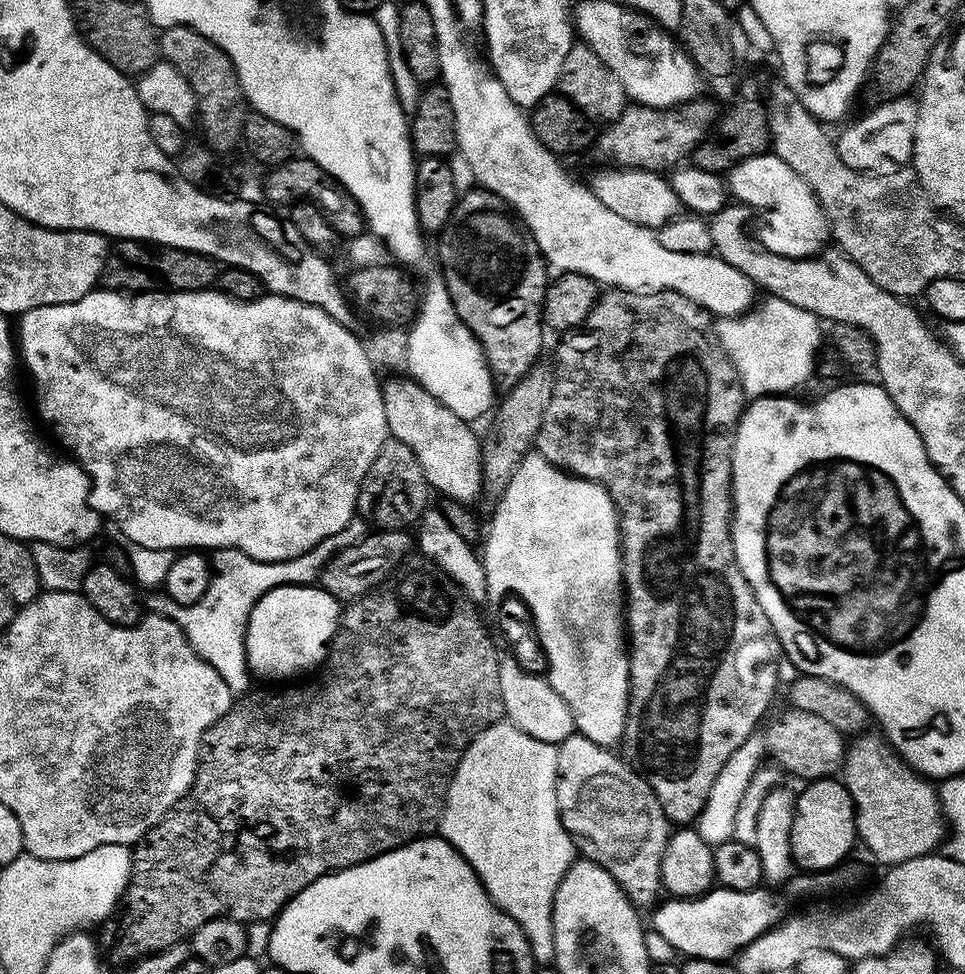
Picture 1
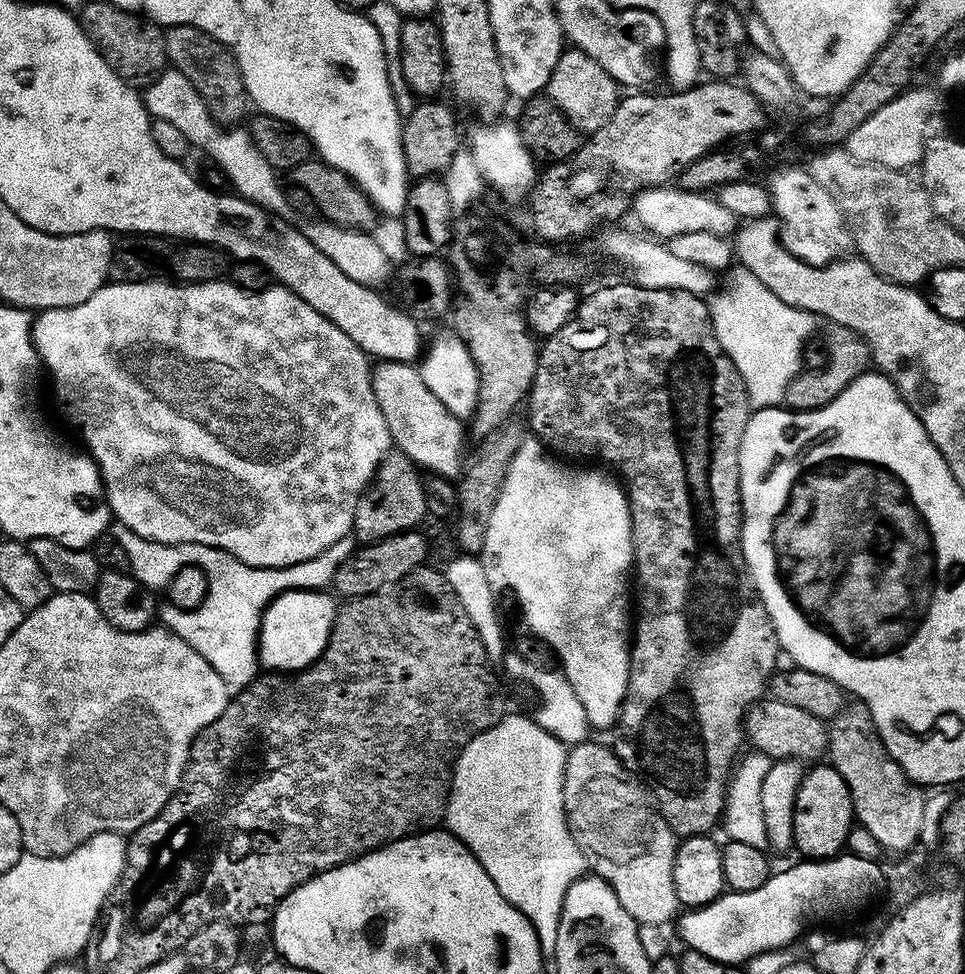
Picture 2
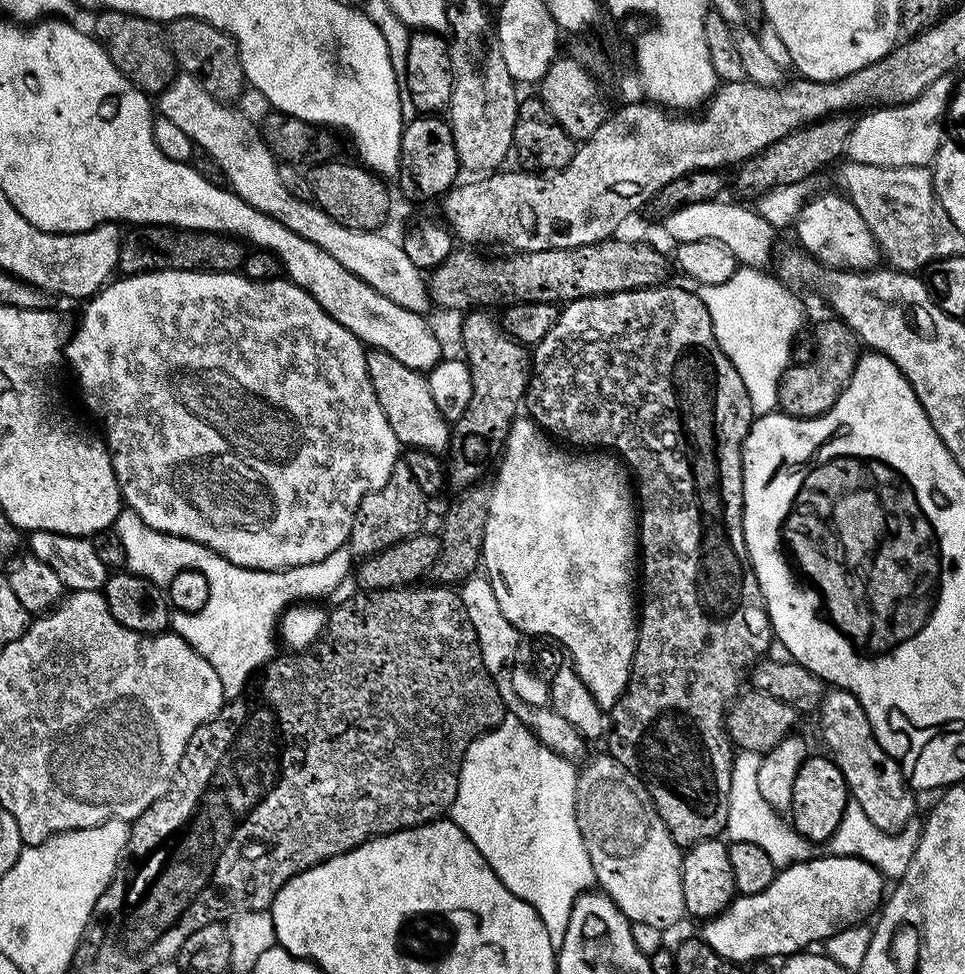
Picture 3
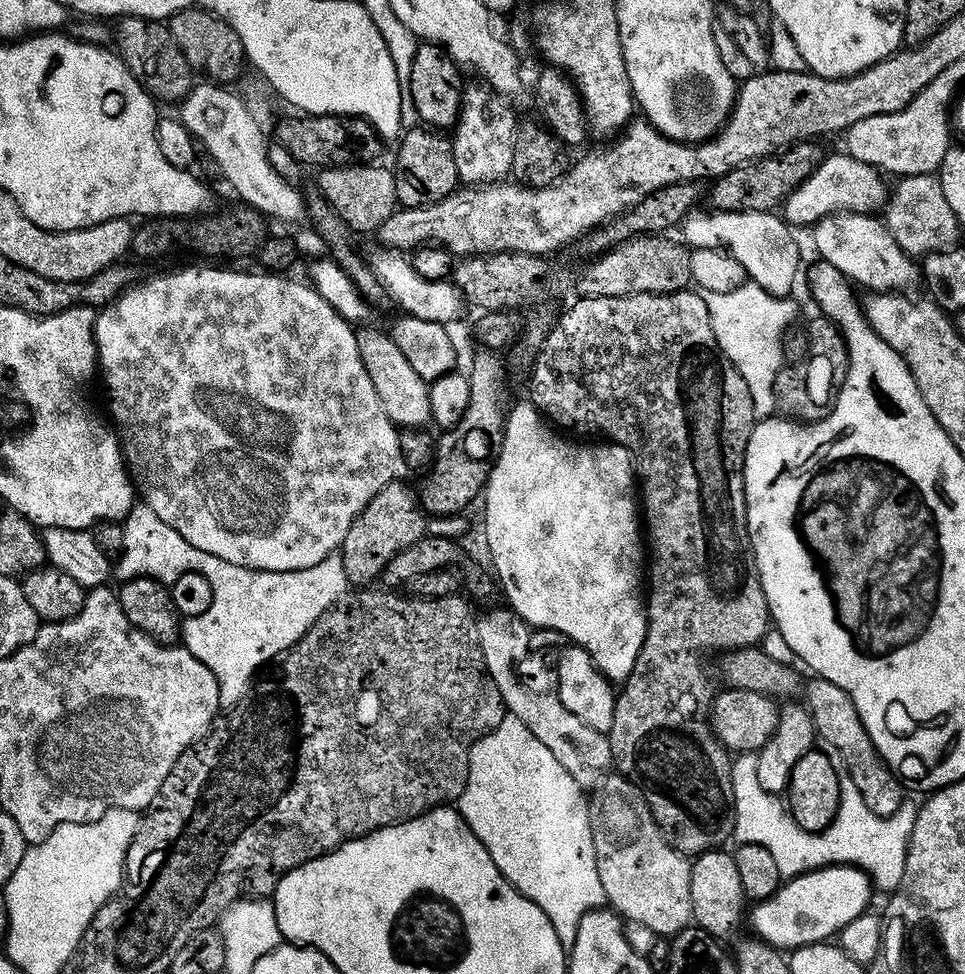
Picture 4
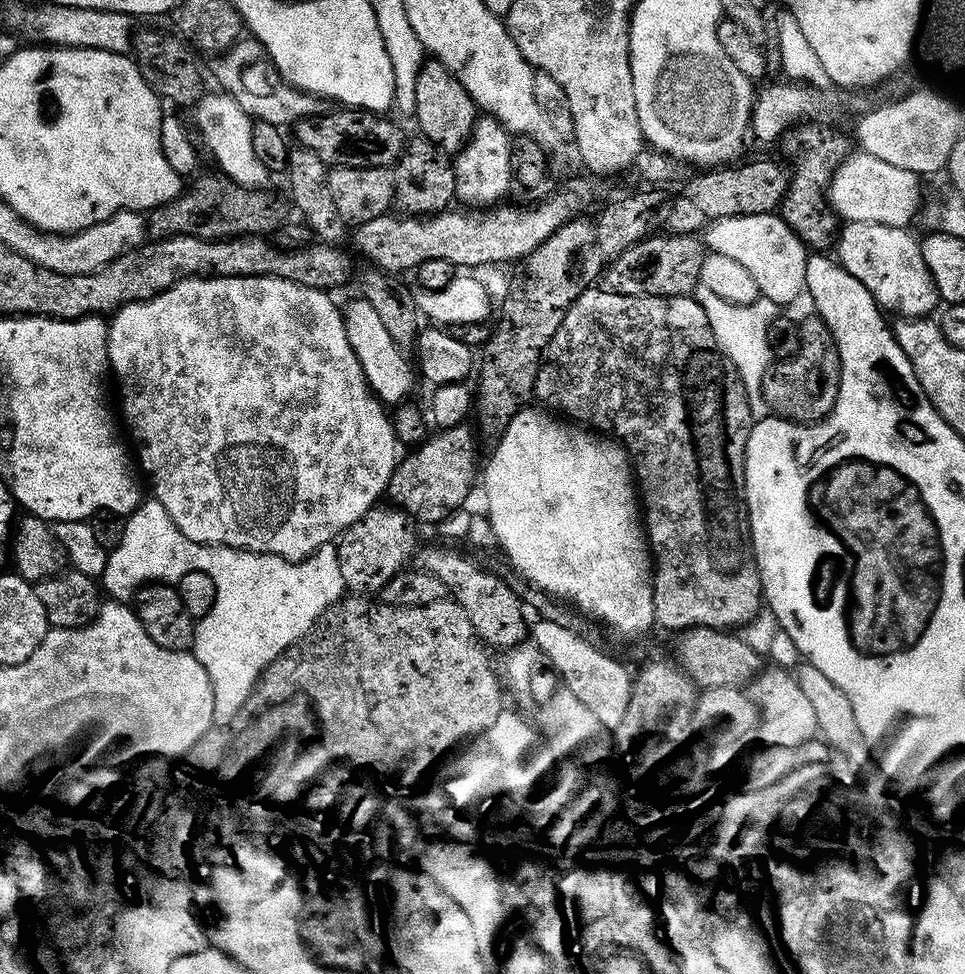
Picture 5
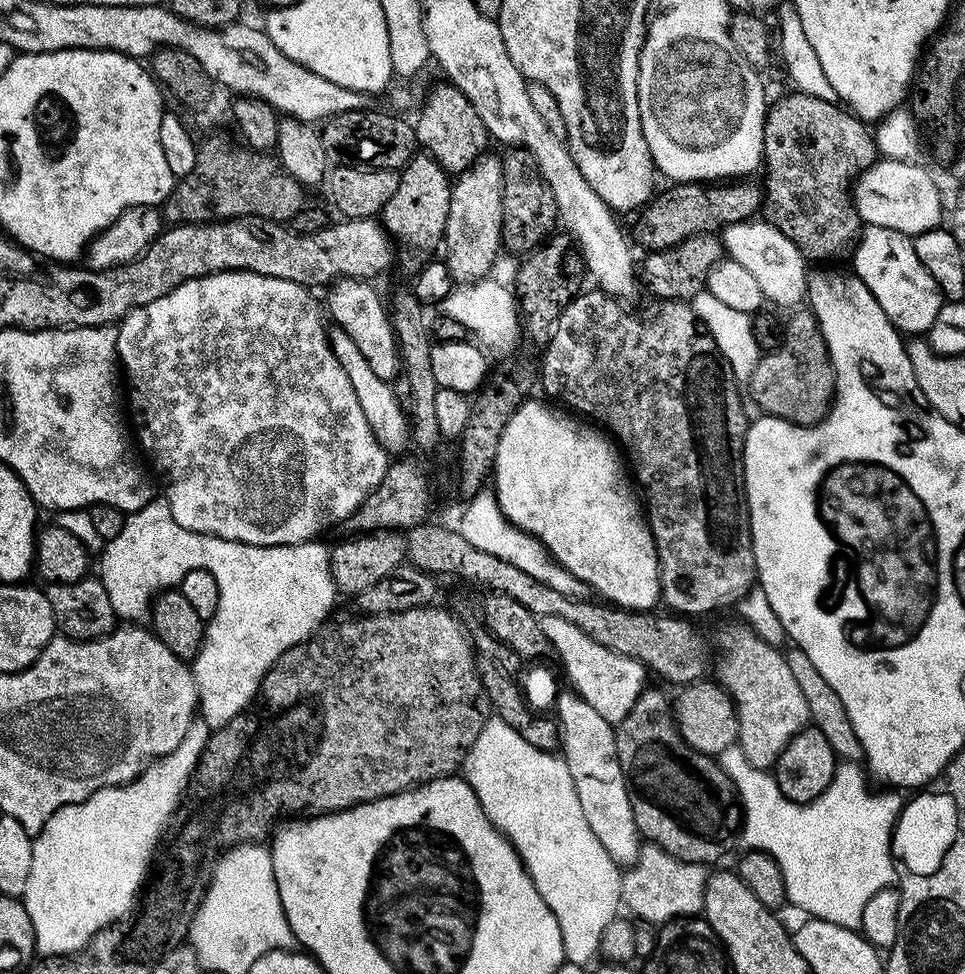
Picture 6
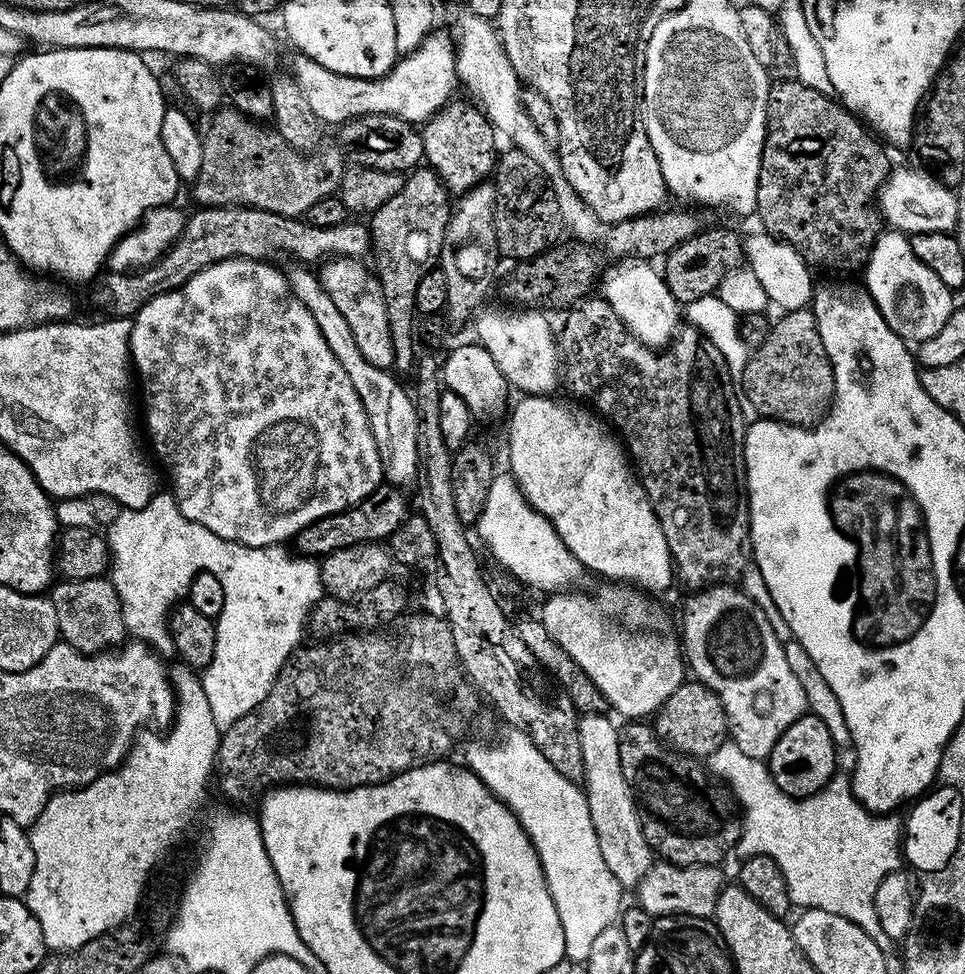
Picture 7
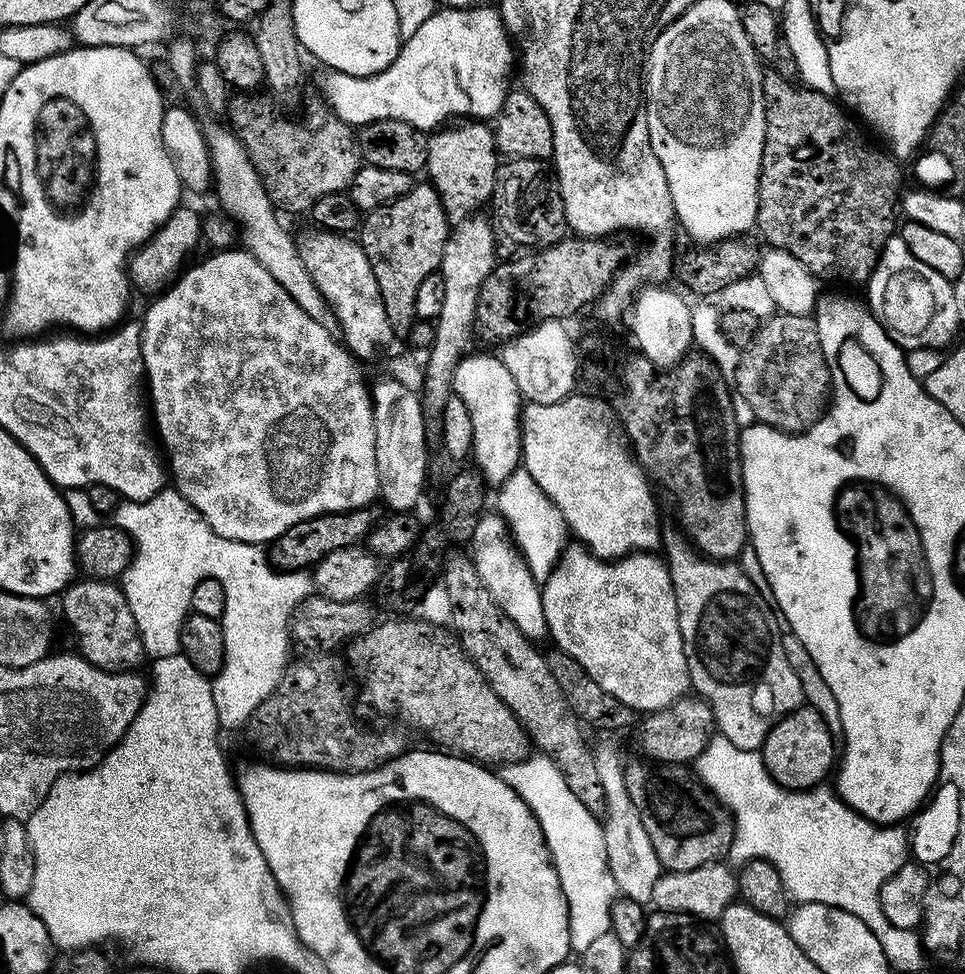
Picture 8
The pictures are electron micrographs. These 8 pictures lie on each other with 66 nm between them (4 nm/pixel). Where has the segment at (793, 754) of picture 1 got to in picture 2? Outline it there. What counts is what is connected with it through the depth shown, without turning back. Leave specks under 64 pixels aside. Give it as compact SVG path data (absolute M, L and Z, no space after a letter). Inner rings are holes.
M761 698L744 713L742 732L753 744L757 753L768 758L784 758L793 748L795 759L801 762L816 762L825 755L828 746L828 730L825 721L814 714L806 714L806 710L798 710L798 706L789 706L786 702L778 702L771 698Z

